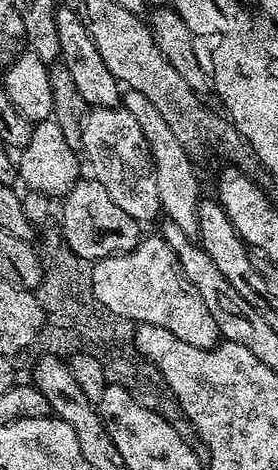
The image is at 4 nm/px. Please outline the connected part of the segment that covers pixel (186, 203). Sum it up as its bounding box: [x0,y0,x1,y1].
[121,89,201,236]

